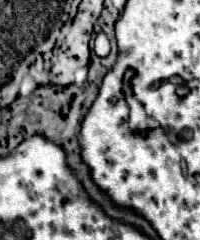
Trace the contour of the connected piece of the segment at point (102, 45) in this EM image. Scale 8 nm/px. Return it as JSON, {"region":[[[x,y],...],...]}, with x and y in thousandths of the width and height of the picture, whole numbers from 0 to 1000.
{"region":[[[490,133],[490,142],[480,142],[470,217],[480,217],[490,233],[540,233],[540,217],[550,217],[550,167],[540,167],[540,150],[530,150],[520,133]]]}

